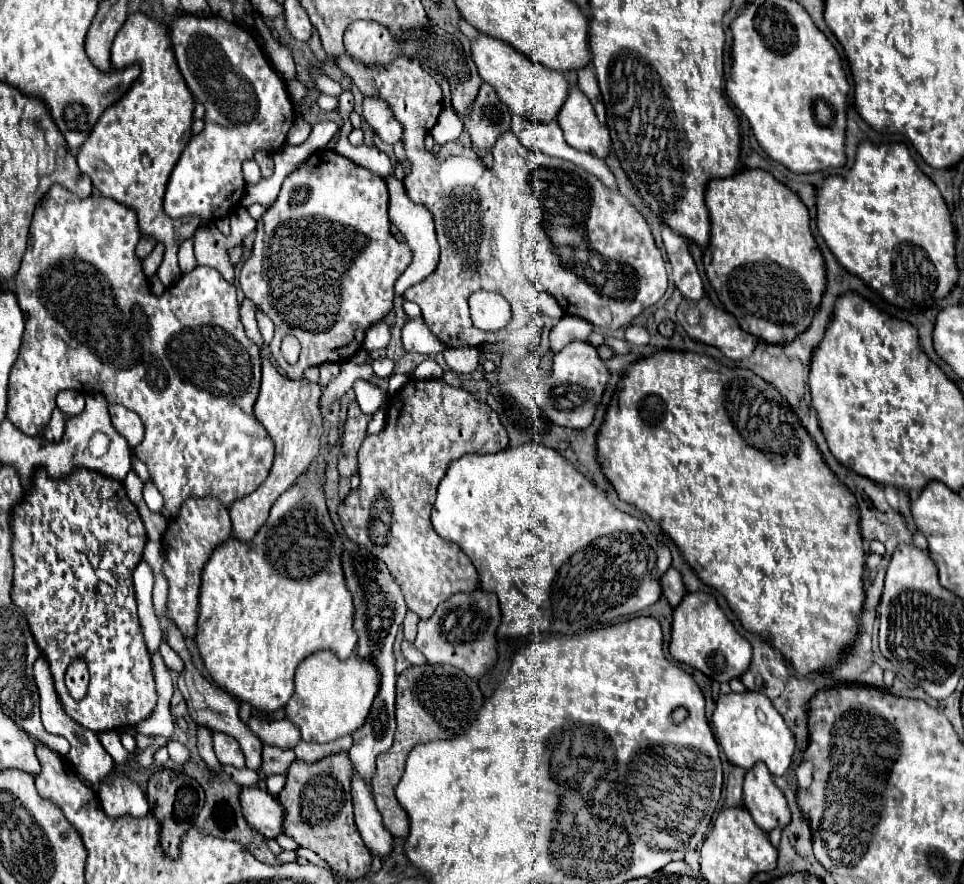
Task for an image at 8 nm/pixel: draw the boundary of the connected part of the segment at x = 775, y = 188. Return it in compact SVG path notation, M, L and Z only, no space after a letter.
M745 168L729 178L707 184L705 202L711 218L711 238L703 252L707 280L745 332L769 344L789 344L799 332L807 330L815 308L825 292L825 262L811 236L809 210L799 196L765 170Z

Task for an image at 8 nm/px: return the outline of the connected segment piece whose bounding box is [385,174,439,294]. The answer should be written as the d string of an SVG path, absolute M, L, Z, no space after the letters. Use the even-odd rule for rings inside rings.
M393 174L387 176L385 182L387 182L387 188L389 188L389 218L399 228L399 232L405 236L405 242L409 244L411 254L413 254L411 264L407 266L407 270L395 282L395 292L403 294L409 286L421 282L425 276L429 276L437 268L437 262L439 262L439 244L437 244L437 236L435 236L433 214L425 206L411 202L409 196L407 196L407 192L405 192L403 182L397 180Z

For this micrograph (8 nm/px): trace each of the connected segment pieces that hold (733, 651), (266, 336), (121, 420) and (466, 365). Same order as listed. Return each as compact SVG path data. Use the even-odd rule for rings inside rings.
M689 592L673 610L669 652L675 660L685 662L717 682L739 678L751 662L749 642L733 628L731 620L721 612L717 600L705 592Z
M257 310L257 324L259 324L259 332L261 332L261 336L263 336L263 340L265 340L265 344L269 344L271 342L271 338L273 338L273 322L267 318L267 314L265 312L261 312L261 310Z
M109 404L109 414L111 414L111 422L117 428L117 432L129 442L131 448L135 448L143 440L141 418L133 410L127 410L117 404Z
M447 348L443 356L447 366L457 374L471 374L479 362L477 348Z

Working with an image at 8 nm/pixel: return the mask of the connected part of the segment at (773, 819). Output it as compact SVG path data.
M755 764L755 768L747 770L743 782L743 802L757 826L761 826L765 832L785 828L791 820L787 800L775 786L765 764Z

